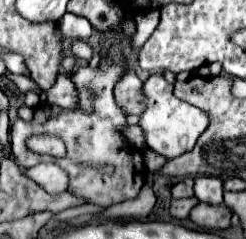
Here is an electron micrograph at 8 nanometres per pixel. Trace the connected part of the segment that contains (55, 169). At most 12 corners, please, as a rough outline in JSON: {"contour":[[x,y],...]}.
{"contour":[[55,163],[25,169],[51,195],[67,189],[67,173]]}

